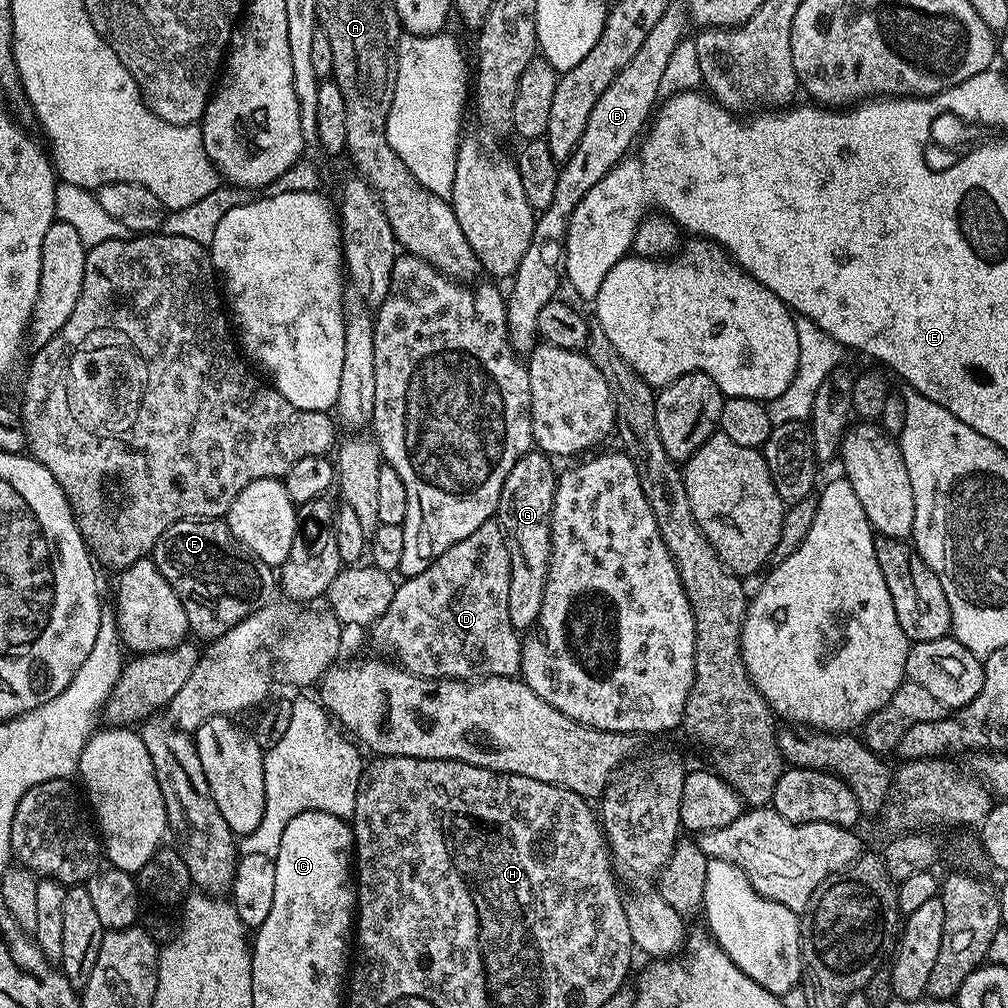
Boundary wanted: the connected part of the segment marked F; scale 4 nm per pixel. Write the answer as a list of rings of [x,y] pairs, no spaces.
[[[201,518],[198,520],[180,520],[176,524],[169,525],[152,548],[150,558],[158,566],[162,578],[170,582],[170,586],[178,594],[182,606],[186,610],[188,627],[193,633],[211,642],[226,634],[238,622],[245,620],[250,614],[254,614],[260,608],[265,607],[278,588],[277,573],[262,558],[258,558],[249,548],[242,546],[234,534],[230,534],[227,523],[220,518]]]

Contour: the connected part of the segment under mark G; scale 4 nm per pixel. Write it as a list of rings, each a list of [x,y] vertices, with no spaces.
[[[529,450],[522,458],[518,458],[518,462],[514,462],[514,470],[510,470],[510,474],[506,474],[506,482],[502,486],[502,498],[500,499],[498,509],[498,523],[501,530],[504,531],[504,541],[510,554],[510,602],[508,606],[510,608],[510,622],[512,623],[512,627],[517,630],[523,630],[523,628],[528,627],[531,629],[535,625],[536,619],[539,618],[540,611],[542,610],[542,598],[544,597],[546,582],[548,581],[548,563],[552,557],[552,499],[556,493],[556,482],[558,479],[557,469],[552,469],[551,463],[553,464],[553,461],[545,453],[539,450]]]

